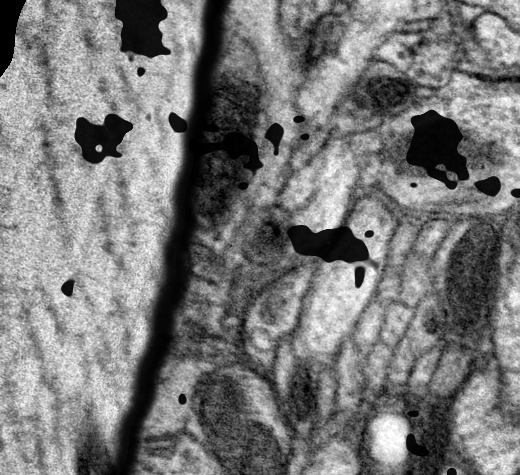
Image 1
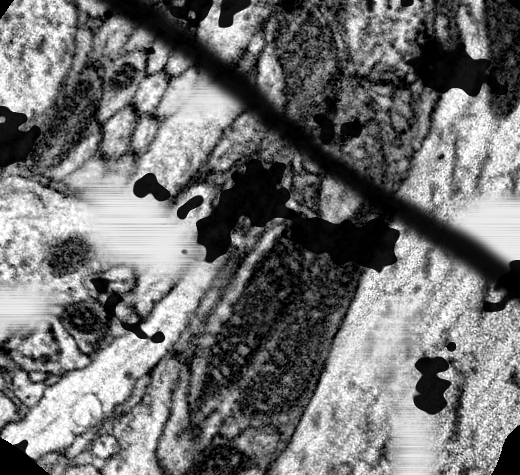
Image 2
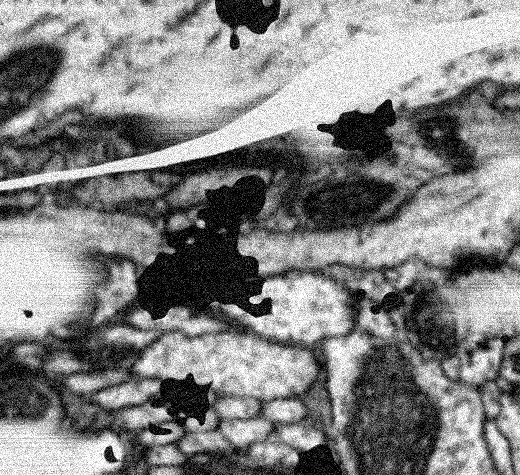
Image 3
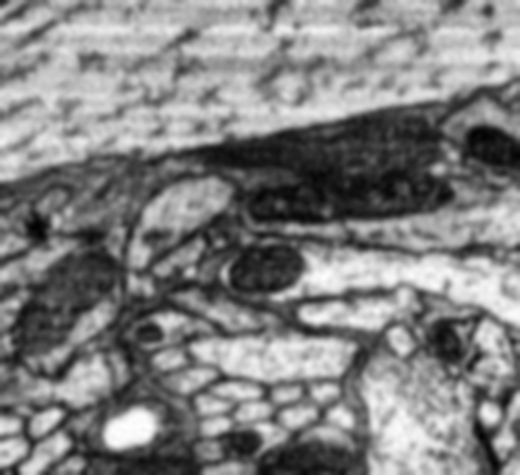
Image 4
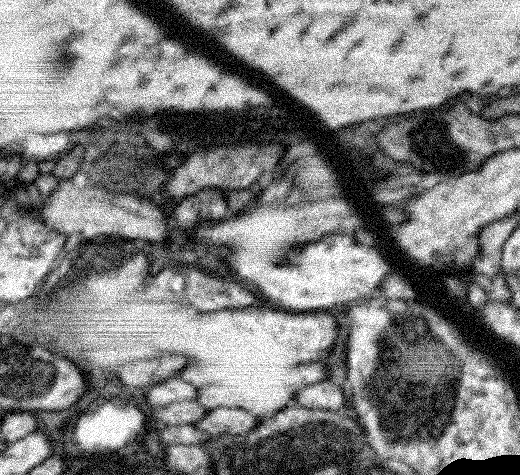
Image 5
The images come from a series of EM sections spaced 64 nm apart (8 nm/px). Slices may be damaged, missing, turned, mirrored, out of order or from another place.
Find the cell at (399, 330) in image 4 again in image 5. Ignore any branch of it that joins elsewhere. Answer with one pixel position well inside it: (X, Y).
(397, 285)

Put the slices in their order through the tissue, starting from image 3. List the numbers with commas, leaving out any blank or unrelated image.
3, 5, 1, 2, 4

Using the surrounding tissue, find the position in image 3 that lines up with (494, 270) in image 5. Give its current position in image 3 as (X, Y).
(518, 263)

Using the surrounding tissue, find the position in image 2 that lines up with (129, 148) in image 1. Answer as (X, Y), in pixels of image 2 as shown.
(402, 344)

